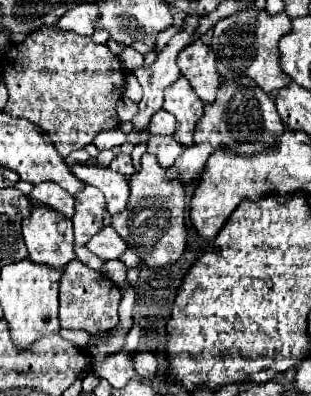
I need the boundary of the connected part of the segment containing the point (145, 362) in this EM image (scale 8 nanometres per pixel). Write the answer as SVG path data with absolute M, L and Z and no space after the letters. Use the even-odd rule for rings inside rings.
M137 350L135 354L135 370L141 378L145 380L155 380L157 374L159 374L159 362L157 362L157 356L153 352L143 352L143 350Z

